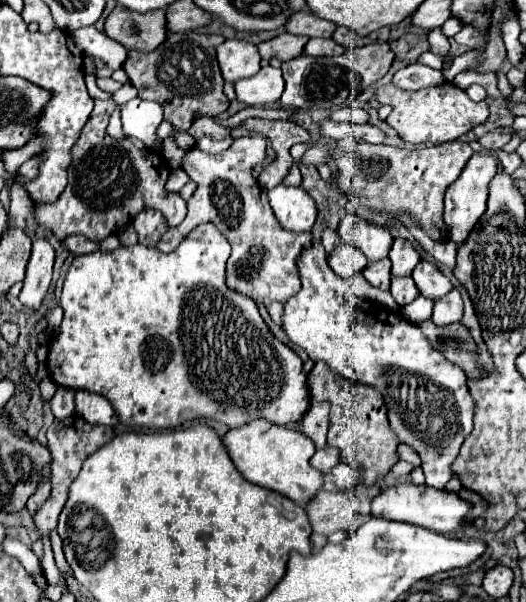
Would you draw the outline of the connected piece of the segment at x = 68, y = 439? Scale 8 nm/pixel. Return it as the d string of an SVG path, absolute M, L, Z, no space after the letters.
M54 420L54 424L48 428L48 450L52 454L52 464L50 464L50 496L46 498L46 502L36 510L34 514L34 522L36 528L40 530L40 538L42 538L42 546L44 546L44 554L40 558L40 566L44 568L44 576L50 584L62 584L64 578L58 574L58 568L54 564L52 558L52 550L50 550L50 532L56 528L58 522L58 514L62 510L62 506L66 504L66 496L68 496L68 486L74 482L74 478L78 476L82 462L96 452L100 446L104 446L106 442L110 442L114 436L110 426L92 426L88 422L82 422L82 428L74 426L68 420Z

